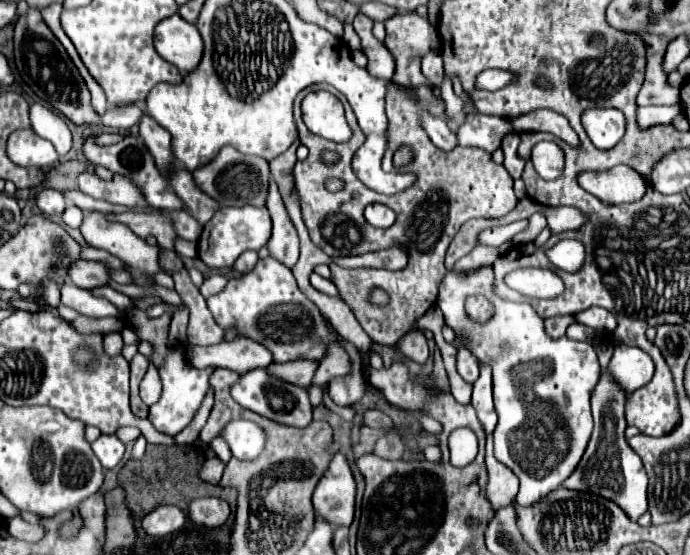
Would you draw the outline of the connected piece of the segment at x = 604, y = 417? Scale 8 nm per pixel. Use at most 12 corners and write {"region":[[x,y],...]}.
{"region":[[596,344],[594,432],[568,490],[600,494],[638,520],[648,476],[628,446],[628,394]]}

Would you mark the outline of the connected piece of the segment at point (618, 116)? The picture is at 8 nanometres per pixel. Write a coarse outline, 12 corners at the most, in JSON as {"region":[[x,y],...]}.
{"region":[[616,108],[582,114],[584,130],[600,150],[614,148],[626,118]]}

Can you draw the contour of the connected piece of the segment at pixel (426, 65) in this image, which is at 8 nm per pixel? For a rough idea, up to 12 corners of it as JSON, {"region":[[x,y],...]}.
{"region":[[442,54],[422,56],[422,74],[438,86],[444,78]]}

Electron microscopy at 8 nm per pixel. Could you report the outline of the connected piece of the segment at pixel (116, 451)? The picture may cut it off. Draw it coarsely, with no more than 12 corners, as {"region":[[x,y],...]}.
{"region":[[102,434],[92,442],[100,464],[110,470],[120,464],[124,444]]}

